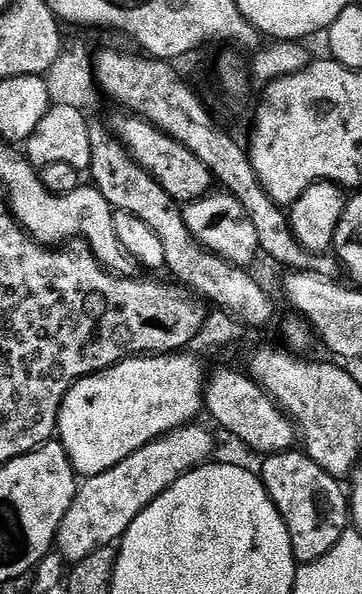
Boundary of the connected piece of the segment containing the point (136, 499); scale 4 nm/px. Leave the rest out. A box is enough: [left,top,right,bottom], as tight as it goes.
[55,423,215,563]

